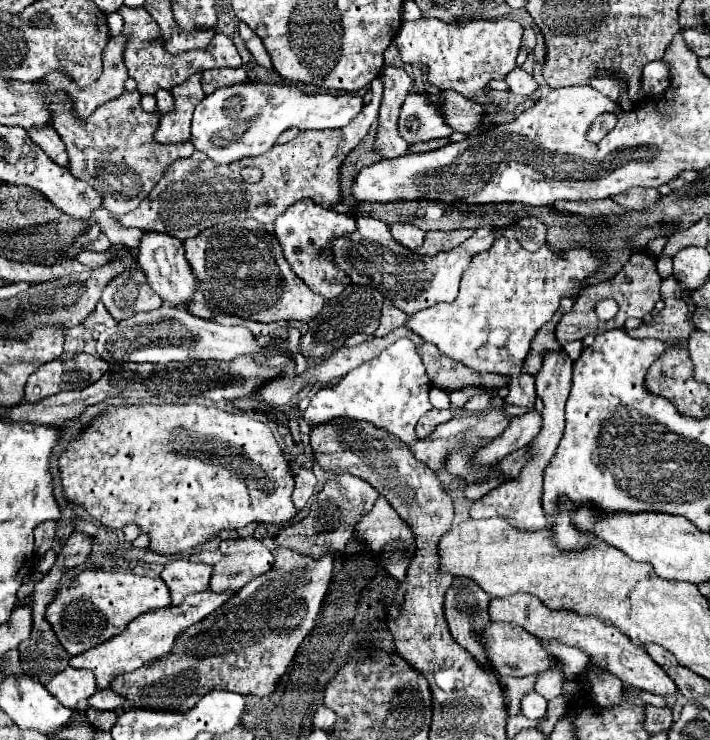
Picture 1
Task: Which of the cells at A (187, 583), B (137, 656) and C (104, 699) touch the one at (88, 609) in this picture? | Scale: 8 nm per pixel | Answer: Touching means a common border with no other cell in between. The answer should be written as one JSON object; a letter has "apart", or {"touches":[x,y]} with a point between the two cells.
{"A":{"touches":[168,589]},"B":{"touches":[121,631]},"C":"apart"}

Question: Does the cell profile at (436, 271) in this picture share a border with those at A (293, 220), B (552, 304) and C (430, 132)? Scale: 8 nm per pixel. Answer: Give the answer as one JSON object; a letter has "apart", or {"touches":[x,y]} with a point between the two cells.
{"A":{"touches":[333,255]},"B":{"touches":[459,281]},"C":"apart"}

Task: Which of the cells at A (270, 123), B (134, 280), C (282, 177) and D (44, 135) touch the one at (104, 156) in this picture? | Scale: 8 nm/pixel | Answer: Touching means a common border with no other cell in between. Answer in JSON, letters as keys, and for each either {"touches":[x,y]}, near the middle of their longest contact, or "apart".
{"A":{"touches":[192,143]},"B":"apart","C":{"touches":[155,185]},"D":{"touches":[63,142]}}

